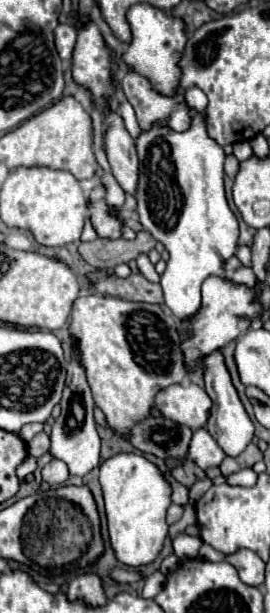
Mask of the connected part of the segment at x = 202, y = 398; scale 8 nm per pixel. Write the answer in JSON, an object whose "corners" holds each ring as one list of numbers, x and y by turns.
{"corners":[[175,383,155,395,155,407,163,417,189,429,199,429,207,423,211,399,205,389,195,383]]}

